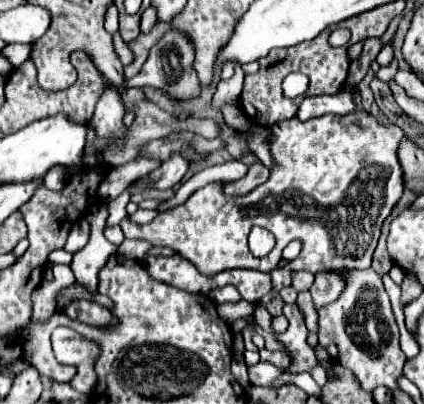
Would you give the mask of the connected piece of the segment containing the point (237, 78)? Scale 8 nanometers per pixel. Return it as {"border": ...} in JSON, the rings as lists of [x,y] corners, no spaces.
{"border":[[[240,66],[235,67],[234,75],[228,80],[221,80],[212,99],[212,107],[221,109],[225,104],[232,105],[239,98],[243,89],[244,72]]]}

